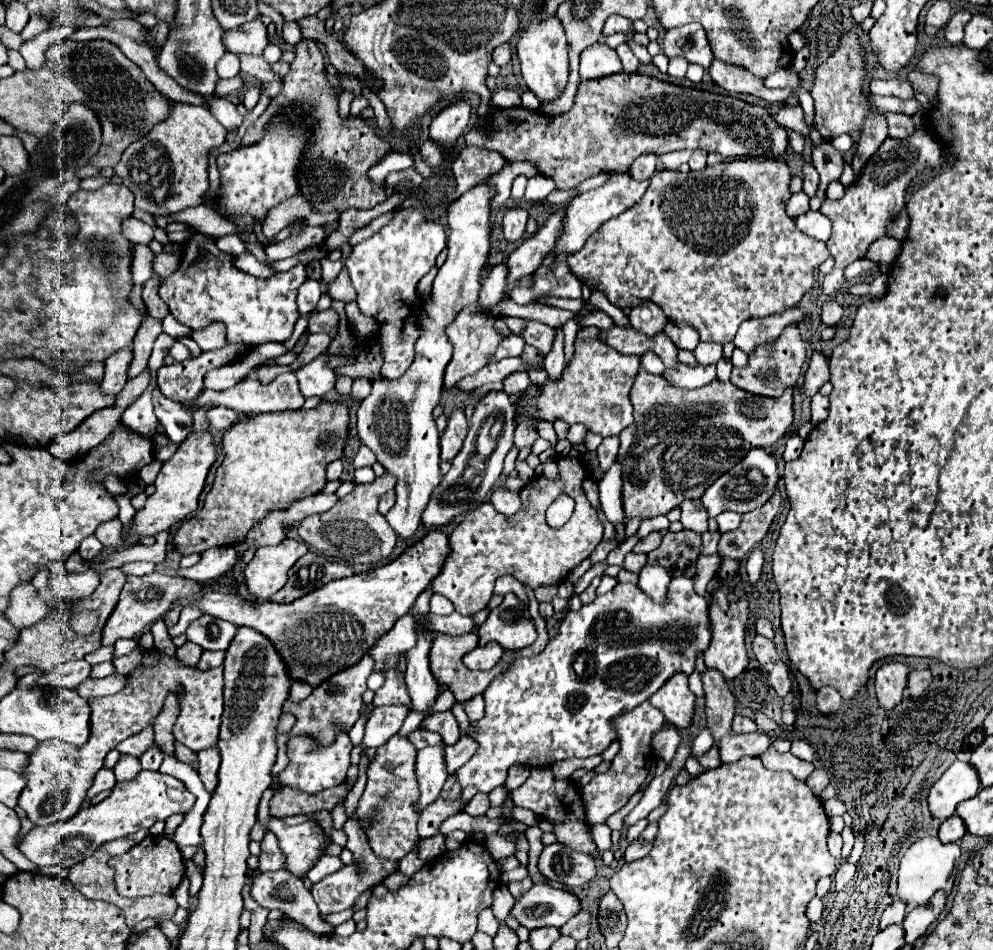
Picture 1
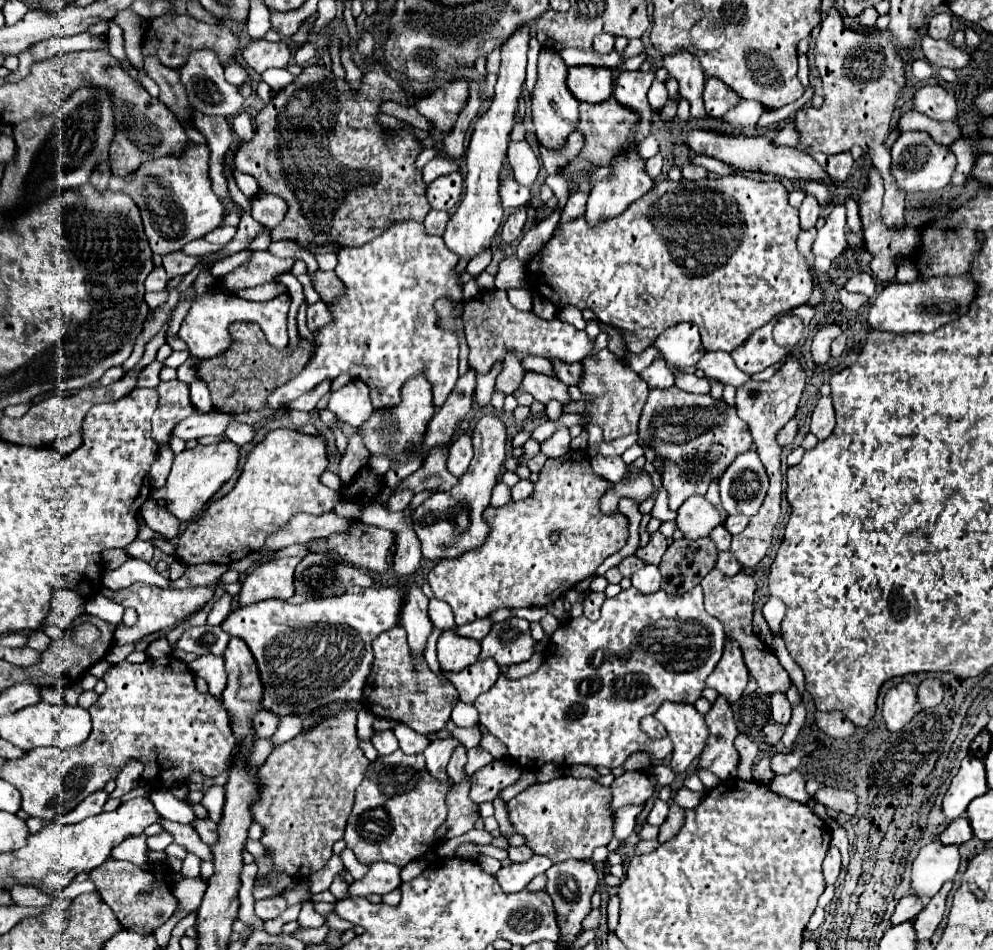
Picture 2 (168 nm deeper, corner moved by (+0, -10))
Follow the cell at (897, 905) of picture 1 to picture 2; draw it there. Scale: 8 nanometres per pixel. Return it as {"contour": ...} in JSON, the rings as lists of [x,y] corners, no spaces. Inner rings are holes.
{"contour":[[[903,896],[891,916],[891,926],[913,920],[921,910],[923,910],[923,902],[917,896]]]}

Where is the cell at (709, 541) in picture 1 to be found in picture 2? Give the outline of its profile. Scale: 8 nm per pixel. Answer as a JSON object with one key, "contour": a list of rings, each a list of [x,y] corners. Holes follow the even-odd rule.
{"contour":[[[717,526],[717,528],[713,528],[713,532],[709,534],[709,538],[713,538],[713,542],[715,542],[715,546],[717,546],[719,552],[729,550],[731,536],[729,536],[729,532],[725,530],[725,526]]]}

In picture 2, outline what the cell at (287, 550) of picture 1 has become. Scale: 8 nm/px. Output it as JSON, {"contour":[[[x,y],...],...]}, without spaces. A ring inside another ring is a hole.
{"contour":[[[295,556],[295,558],[269,560],[269,562],[255,566],[243,582],[239,602],[255,604],[255,602],[269,600],[269,598],[277,598],[277,600],[291,598],[295,592],[293,572],[299,562],[301,558]]]}

